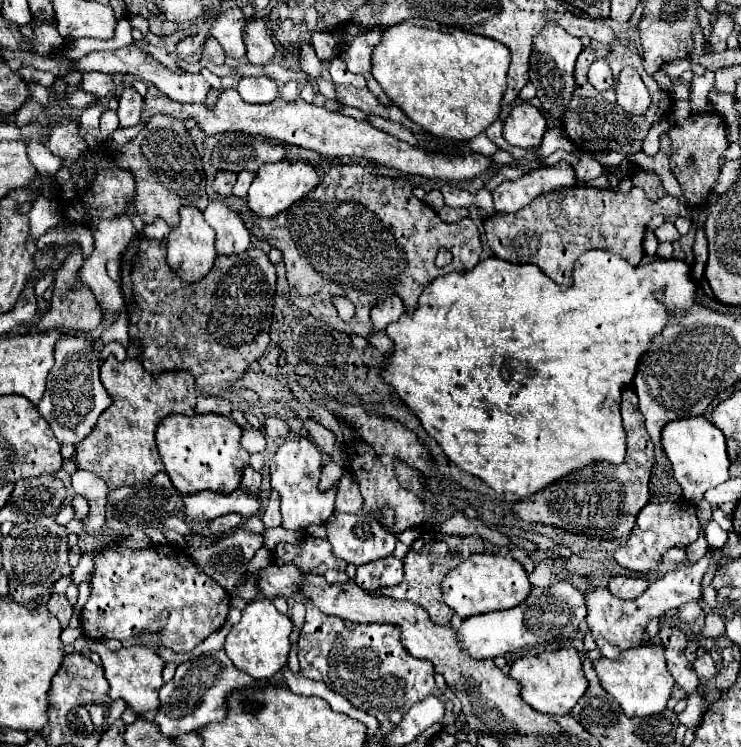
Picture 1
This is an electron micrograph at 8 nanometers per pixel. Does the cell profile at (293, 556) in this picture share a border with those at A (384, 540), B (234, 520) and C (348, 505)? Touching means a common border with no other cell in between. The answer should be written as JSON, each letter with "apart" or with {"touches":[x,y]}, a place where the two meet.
{"A":{"touches":[333,552]},"B":"apart","C":"apart"}

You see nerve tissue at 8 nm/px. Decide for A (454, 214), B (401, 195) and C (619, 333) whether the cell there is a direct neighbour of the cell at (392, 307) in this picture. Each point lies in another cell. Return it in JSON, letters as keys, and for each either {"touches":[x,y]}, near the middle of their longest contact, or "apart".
{"A":"apart","B":{"touches":[371,310]},"C":{"touches":[394,321]}}

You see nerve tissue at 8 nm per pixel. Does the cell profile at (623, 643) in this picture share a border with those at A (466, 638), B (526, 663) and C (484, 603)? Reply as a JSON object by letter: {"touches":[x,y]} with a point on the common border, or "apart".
{"A":{"touches":[586,607]},"B":"apart","C":"apart"}

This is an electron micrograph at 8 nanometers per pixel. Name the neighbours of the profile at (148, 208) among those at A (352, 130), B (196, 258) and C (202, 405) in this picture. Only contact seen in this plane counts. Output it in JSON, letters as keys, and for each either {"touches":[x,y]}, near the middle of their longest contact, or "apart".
{"A":{"touches":[164,114]},"B":{"touches":[179,210]},"C":"apart"}

